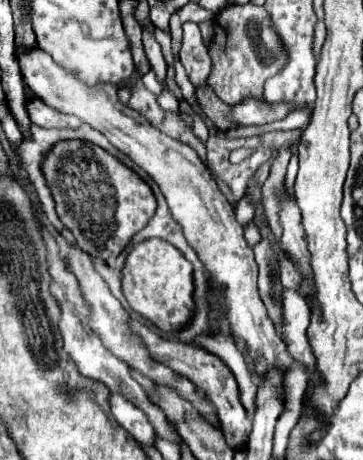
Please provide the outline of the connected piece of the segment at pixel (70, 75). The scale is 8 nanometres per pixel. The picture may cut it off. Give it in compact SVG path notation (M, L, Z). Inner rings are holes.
M16 46L16 58L26 86L44 104L64 114L74 114L82 122L100 130L120 152L124 152L134 164L138 164L154 178L174 214L174 220L184 228L184 236L206 266L214 288L220 290L226 286L222 302L228 306L230 334L238 342L246 344L250 356L254 358L258 376L264 374L268 366L280 366L280 370L286 372L292 358L286 350L286 344L276 334L272 322L268 322L268 314L264 310L256 284L258 266L254 262L252 248L244 240L244 228L238 224L234 208L224 198L198 154L190 146L162 134L144 116L124 106L116 96L114 84L98 82L96 86L88 86L74 72L68 72L56 64L52 56L40 48Z

